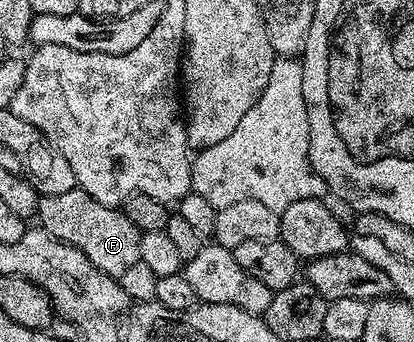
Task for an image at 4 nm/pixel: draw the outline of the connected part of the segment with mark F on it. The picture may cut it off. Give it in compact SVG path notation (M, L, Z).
M77 187L62 191L62 195L43 194L36 217L39 228L82 251L82 255L106 275L119 279L133 263L140 261L140 229L126 219L123 208L98 203L85 189Z

